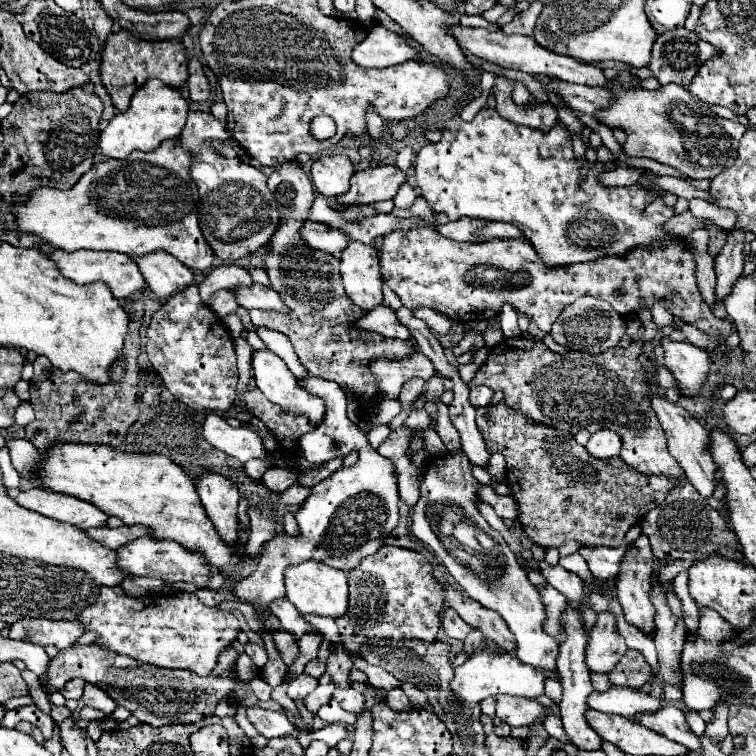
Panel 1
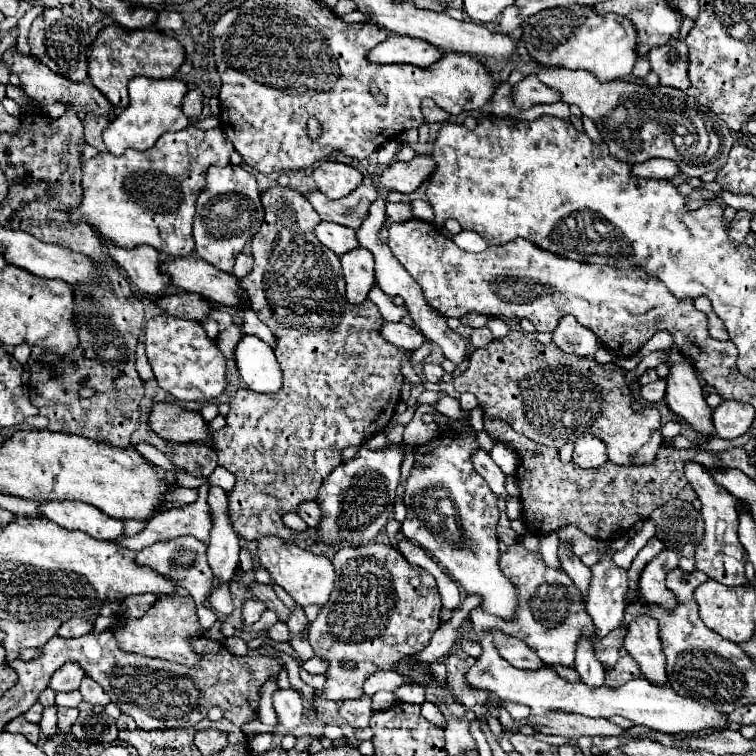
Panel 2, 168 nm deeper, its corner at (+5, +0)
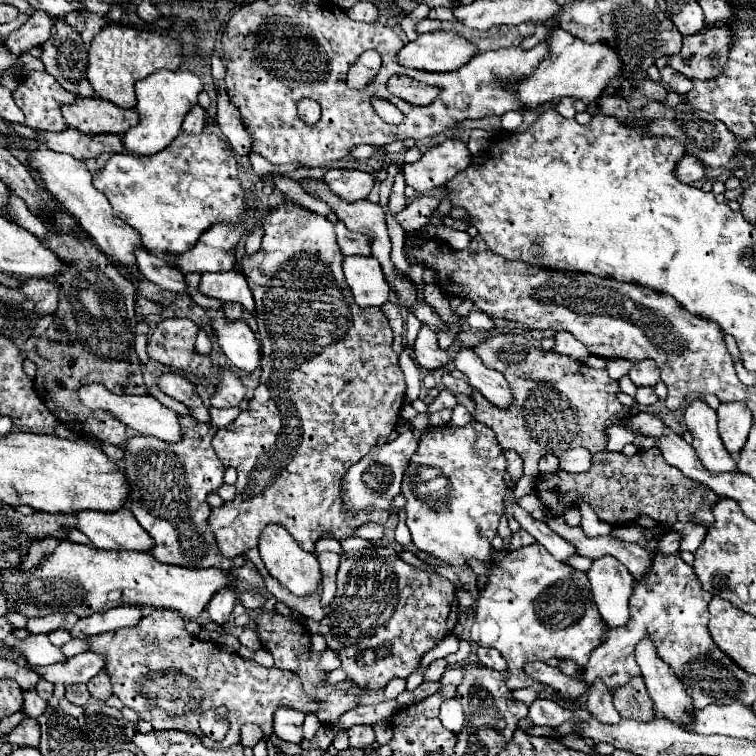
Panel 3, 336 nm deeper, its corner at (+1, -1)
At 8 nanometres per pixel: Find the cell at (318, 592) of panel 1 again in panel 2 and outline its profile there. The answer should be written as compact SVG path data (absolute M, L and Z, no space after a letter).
M266 536L258 544L258 558L260 558L260 564L270 572L272 580L278 586L282 586L296 600L298 606L306 608L306 606L314 604L314 606L322 608L330 600L330 592L334 590L336 572L334 572L332 562L326 556L318 556L310 550L304 550L290 540Z

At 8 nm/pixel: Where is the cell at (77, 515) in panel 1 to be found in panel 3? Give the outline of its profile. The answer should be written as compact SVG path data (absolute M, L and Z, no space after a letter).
M128 507L118 511L80 511L78 529L98 549L128 549L128 551L152 551L154 539L146 535Z

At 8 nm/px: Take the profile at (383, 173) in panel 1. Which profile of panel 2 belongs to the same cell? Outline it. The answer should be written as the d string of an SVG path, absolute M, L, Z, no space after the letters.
M414 156L410 162L392 162L374 180L378 190L398 190L402 194L414 192L434 172L432 156Z

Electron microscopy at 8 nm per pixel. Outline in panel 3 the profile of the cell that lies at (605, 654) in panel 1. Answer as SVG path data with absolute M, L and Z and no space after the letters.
M614 557L592 561L586 571L594 601L608 627L620 627L628 621L628 599L632 595L632 575Z

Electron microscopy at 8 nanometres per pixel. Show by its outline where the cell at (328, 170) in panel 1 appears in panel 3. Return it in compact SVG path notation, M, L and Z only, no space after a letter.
M330 169L326 171L324 181L338 197L350 203L366 199L374 187L374 175L356 169Z

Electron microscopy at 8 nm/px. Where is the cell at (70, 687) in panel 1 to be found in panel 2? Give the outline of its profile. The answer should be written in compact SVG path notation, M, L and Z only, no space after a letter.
M68 662L54 672L50 680L50 688L54 692L74 692L78 690L82 678L84 678L84 670L76 662Z

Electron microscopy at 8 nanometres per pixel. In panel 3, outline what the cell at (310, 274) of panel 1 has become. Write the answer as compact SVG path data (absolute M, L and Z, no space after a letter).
M284 203L266 215L264 239L262 239L260 251L242 257L242 273L244 273L244 277L246 277L246 281L254 293L254 301L256 301L256 323L258 323L258 333L260 333L260 341L262 341L262 363L260 363L262 377L260 377L258 389L254 391L254 397L250 399L250 409L242 411L228 427L218 429L218 433L212 441L212 447L216 449L220 461L226 467L238 469L236 499L230 503L224 503L218 509L212 509L212 515L210 515L210 527L214 529L218 547L220 547L222 555L226 555L226 557L234 559L236 555L244 553L246 549L256 547L258 535L270 523L278 523L278 525L286 527L304 551L314 553L314 545L324 533L332 533L334 539L342 541L342 539L352 537L354 531L364 523L384 525L388 515L390 515L388 511L378 511L376 507L366 507L362 511L350 513L350 511L346 511L346 507L342 503L342 475L346 475L346 471L354 463L358 463L378 443L378 437L388 437L396 429L398 419L400 419L400 409L402 409L404 399L406 399L404 397L406 381L404 381L404 373L398 365L398 353L392 351L392 329L388 325L388 319L384 317L380 307L362 309L354 303L354 297L350 295L350 287L348 287L344 273L342 273L342 259L344 259L344 255L340 253L340 247L336 243L334 225L326 217L316 215L308 209L302 209L300 205L294 205L294 203Z

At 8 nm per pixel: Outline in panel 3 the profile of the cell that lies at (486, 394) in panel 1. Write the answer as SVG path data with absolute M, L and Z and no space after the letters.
M456 405L456 407L454 407L454 415L452 415L452 423L454 423L454 425L466 425L466 423L470 423L470 421L472 421L472 417L470 417L468 409L466 409L464 405Z

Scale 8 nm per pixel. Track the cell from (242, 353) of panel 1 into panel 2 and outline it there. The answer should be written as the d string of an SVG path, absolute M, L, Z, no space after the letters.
M230 326L218 334L216 344L226 358L234 358L234 346L238 346L240 338L242 338L242 332L236 326Z

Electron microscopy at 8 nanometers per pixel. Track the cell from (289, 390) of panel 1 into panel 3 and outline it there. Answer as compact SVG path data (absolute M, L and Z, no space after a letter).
M212 319L210 329L214 331L220 349L234 367L252 373L260 365L258 341L244 319Z

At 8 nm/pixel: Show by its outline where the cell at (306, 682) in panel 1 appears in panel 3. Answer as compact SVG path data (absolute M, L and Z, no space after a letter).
M278 709L274 715L274 727L272 733L288 743L300 743L304 739L302 735L302 723L304 723L304 715L300 711L292 711L292 709Z

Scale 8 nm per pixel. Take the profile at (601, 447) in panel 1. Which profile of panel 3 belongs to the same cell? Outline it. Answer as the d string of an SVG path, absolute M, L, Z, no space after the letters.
M582 447L568 449L560 455L560 469L566 473L584 473L590 469L590 465L592 465L592 455Z

